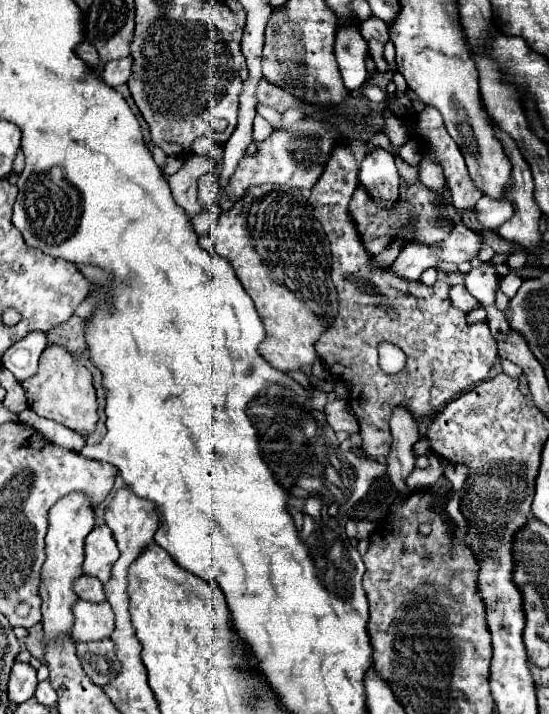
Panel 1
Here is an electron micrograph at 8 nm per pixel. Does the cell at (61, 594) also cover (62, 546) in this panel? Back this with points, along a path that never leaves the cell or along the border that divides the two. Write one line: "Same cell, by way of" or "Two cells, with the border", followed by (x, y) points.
Same cell, by way of (60, 571)

